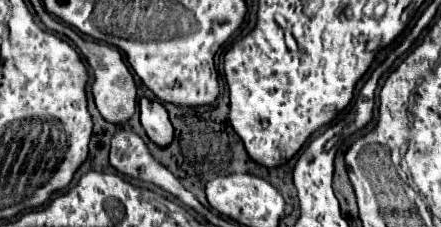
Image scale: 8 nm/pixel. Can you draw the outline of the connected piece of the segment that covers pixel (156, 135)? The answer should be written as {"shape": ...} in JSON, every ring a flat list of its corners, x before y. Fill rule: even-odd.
{"shape":[[140,97,138,107,140,107,140,123,146,129,148,137,158,145,168,145,172,141,174,129,164,105,160,101,150,101,148,97]]}

